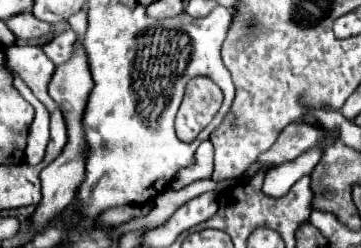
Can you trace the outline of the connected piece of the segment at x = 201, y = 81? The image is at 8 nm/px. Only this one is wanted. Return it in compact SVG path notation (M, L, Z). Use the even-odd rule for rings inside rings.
M197 76L189 82L189 96L185 94L175 120L177 136L183 142L195 140L195 136L213 120L223 102L221 88L207 76Z

